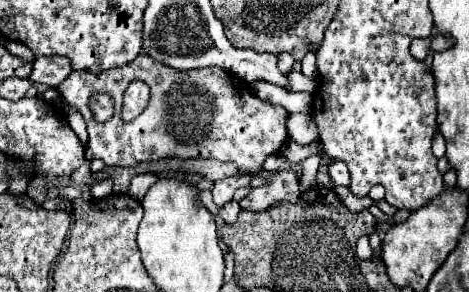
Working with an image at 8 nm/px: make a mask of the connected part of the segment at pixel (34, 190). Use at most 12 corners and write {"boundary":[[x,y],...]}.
{"boundary":[[43,177],[31,179],[26,194],[36,203],[47,197],[48,185]]}

